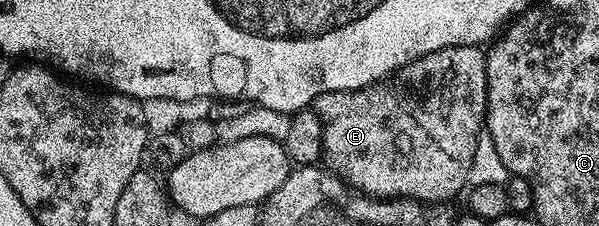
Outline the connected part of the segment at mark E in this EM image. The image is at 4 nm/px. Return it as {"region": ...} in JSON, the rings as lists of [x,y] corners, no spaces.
{"region":[[[478,45],[455,46],[435,50],[407,66],[403,66],[393,75],[384,80],[368,84],[365,88],[351,90],[350,92],[325,92],[314,100],[311,108],[317,113],[319,122],[323,126],[323,160],[332,171],[336,172],[350,188],[365,193],[366,196],[378,198],[404,198],[407,200],[419,200],[430,206],[442,202],[450,202],[466,187],[469,171],[471,170],[471,158],[475,158],[475,146],[477,140],[483,134],[485,123],[485,107],[487,106],[487,66],[485,65],[485,52]]]}

